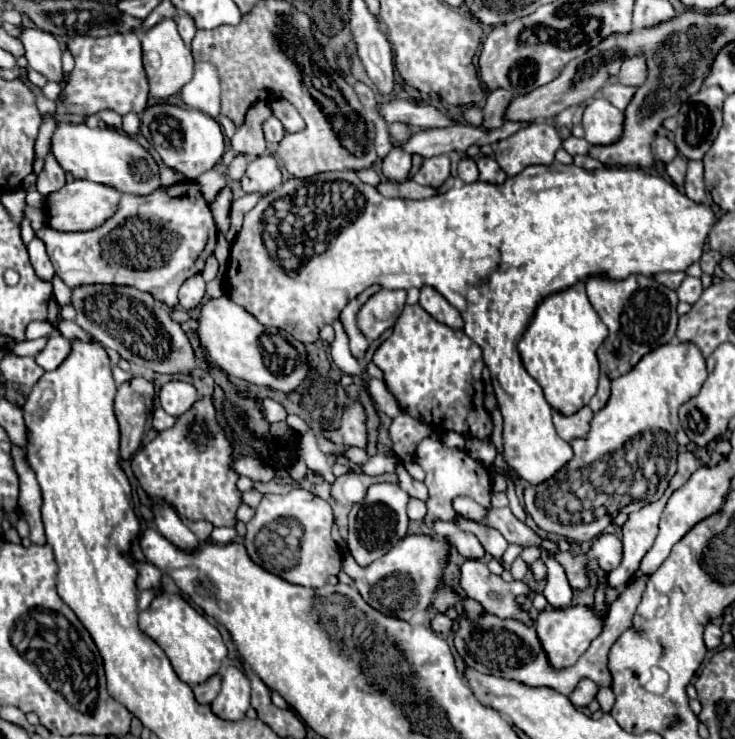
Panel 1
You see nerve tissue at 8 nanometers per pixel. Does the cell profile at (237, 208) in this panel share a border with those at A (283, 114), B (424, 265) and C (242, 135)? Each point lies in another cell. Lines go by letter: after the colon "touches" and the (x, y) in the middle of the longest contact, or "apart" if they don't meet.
A: apart
B: touches (245, 215)
C: apart

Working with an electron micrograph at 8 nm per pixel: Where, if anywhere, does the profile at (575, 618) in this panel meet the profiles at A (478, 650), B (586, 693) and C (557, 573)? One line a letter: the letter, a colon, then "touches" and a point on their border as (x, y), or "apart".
A: touches (577, 658)
B: apart
C: touches (558, 607)

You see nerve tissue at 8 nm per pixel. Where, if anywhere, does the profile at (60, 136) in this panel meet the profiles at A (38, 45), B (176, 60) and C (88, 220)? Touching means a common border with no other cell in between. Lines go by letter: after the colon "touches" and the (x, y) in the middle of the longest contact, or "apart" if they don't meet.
A: apart
B: apart
C: touches (98, 183)

